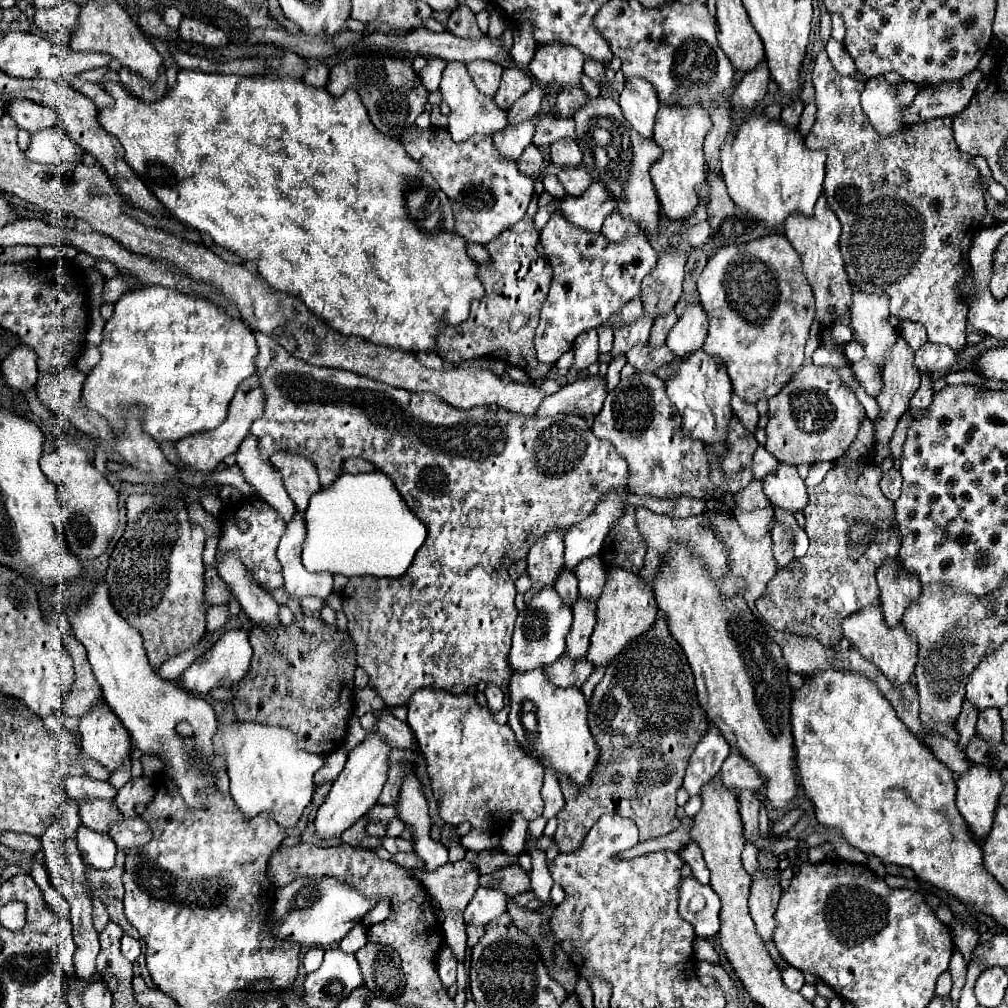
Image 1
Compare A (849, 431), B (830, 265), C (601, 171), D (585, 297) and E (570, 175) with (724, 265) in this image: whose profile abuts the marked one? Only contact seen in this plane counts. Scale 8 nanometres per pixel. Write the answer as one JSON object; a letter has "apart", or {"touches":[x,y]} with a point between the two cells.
{"A":{"touches":[786,383]},"B":{"touches":[803,271]},"C":"apart","D":"apart","E":"apart"}

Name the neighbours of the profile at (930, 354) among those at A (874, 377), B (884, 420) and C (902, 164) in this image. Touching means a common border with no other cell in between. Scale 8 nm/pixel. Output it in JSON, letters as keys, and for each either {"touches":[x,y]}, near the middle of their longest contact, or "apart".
{"A":"apart","B":{"touches":[914,363]},"C":{"touches":[942,344]}}

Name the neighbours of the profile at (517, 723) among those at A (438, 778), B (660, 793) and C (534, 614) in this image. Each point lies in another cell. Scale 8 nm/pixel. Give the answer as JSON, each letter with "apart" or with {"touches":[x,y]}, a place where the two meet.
{"A":{"touches":[514,735]},"B":{"touches":[598,752]},"C":{"touches":[530,669]}}

